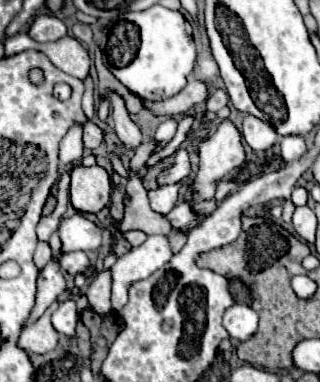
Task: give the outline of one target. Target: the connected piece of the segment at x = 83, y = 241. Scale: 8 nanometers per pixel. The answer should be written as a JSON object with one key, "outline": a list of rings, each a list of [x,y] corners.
{"outline":[[[75,213],[69,219],[61,219],[59,223],[59,237],[61,237],[61,249],[59,253],[53,253],[53,259],[59,261],[61,255],[71,251],[95,251],[101,245],[101,229],[85,219],[85,215]]]}

